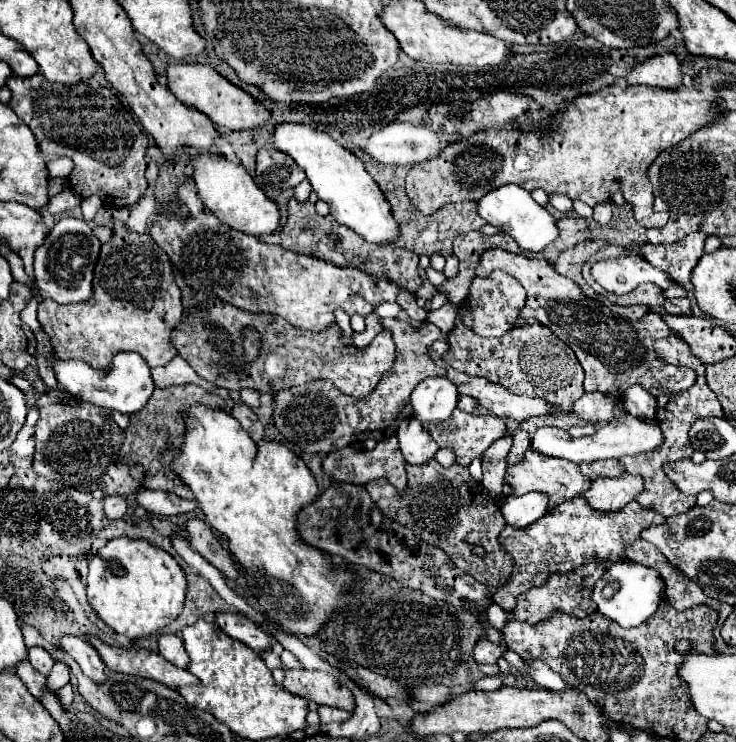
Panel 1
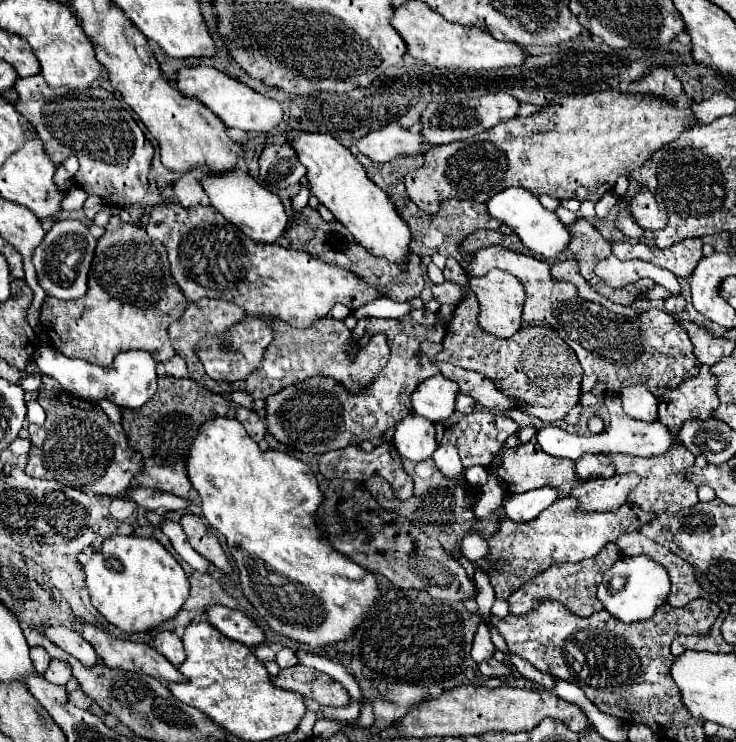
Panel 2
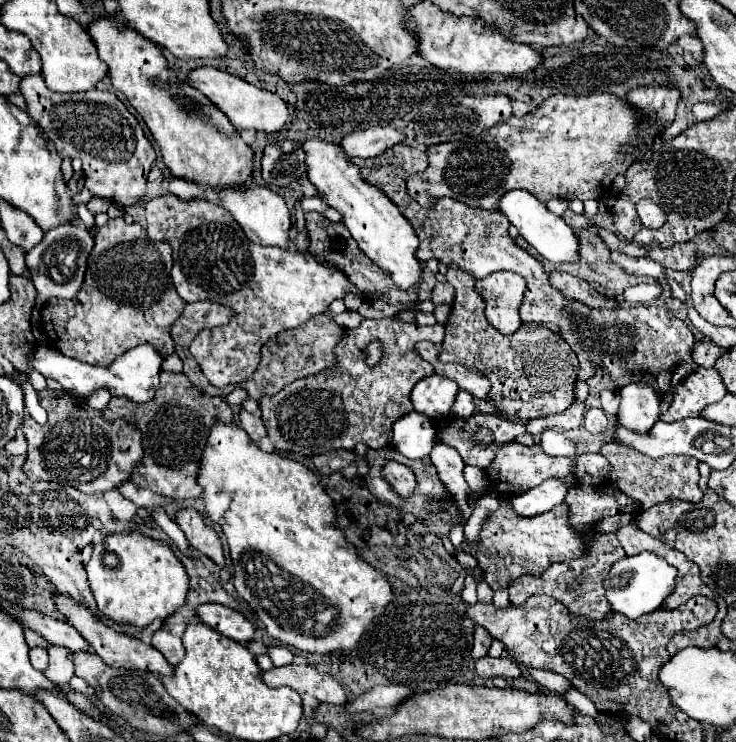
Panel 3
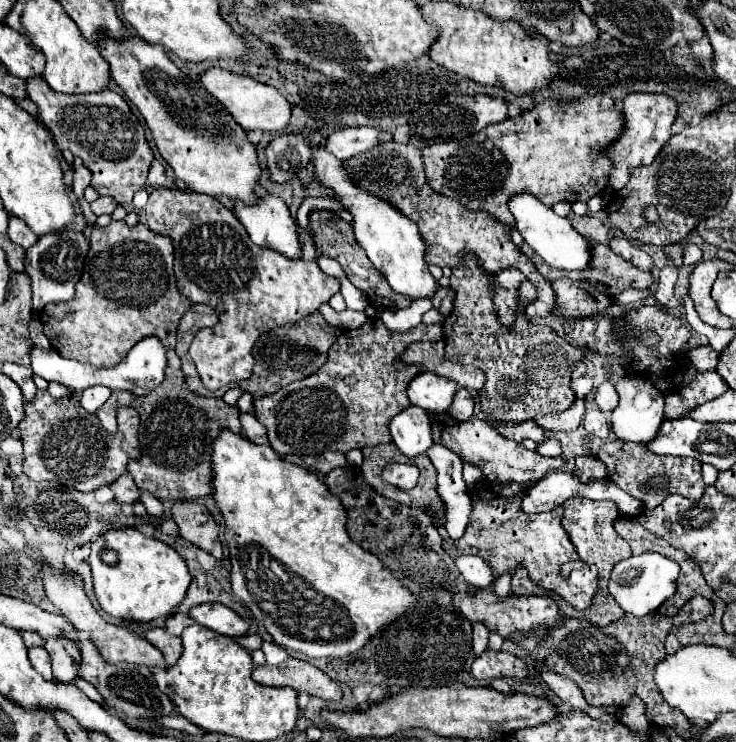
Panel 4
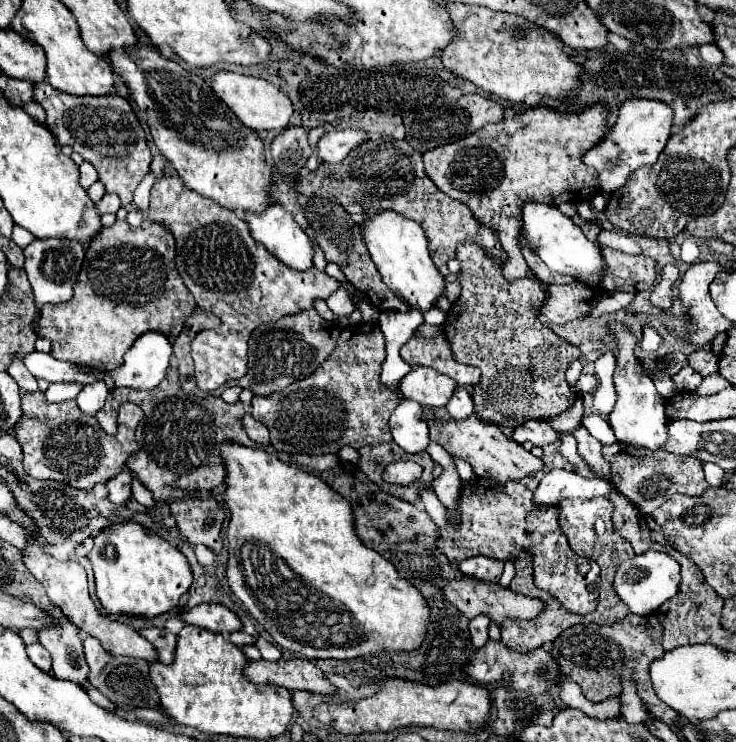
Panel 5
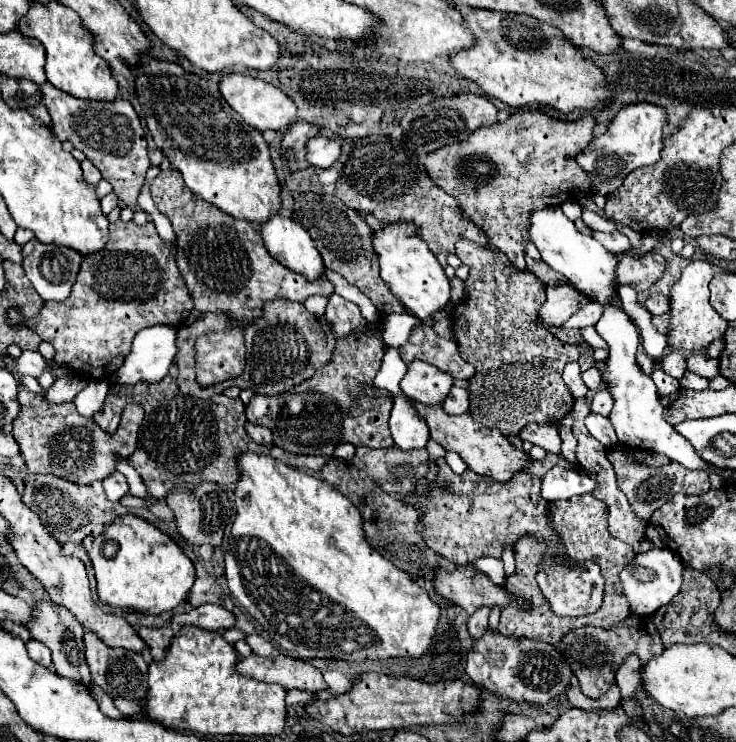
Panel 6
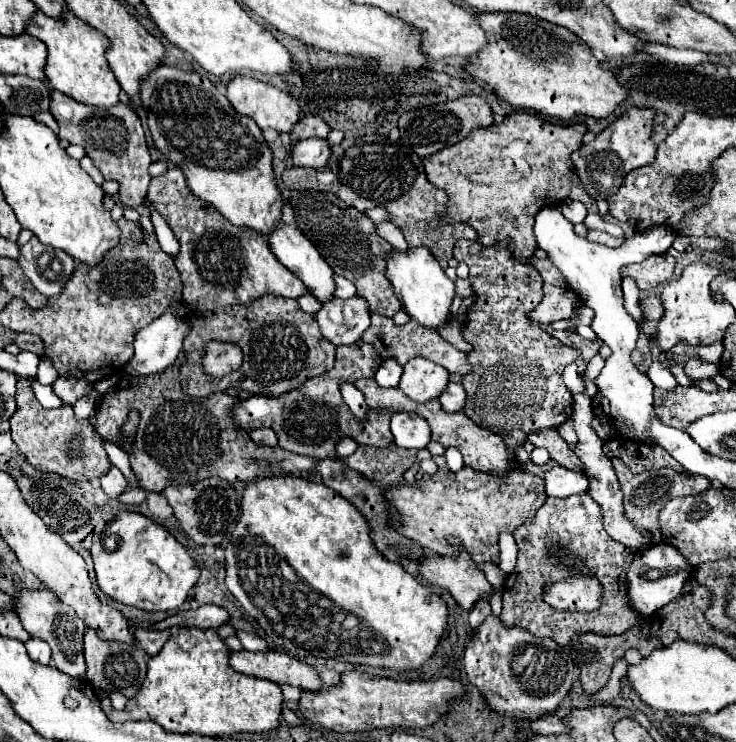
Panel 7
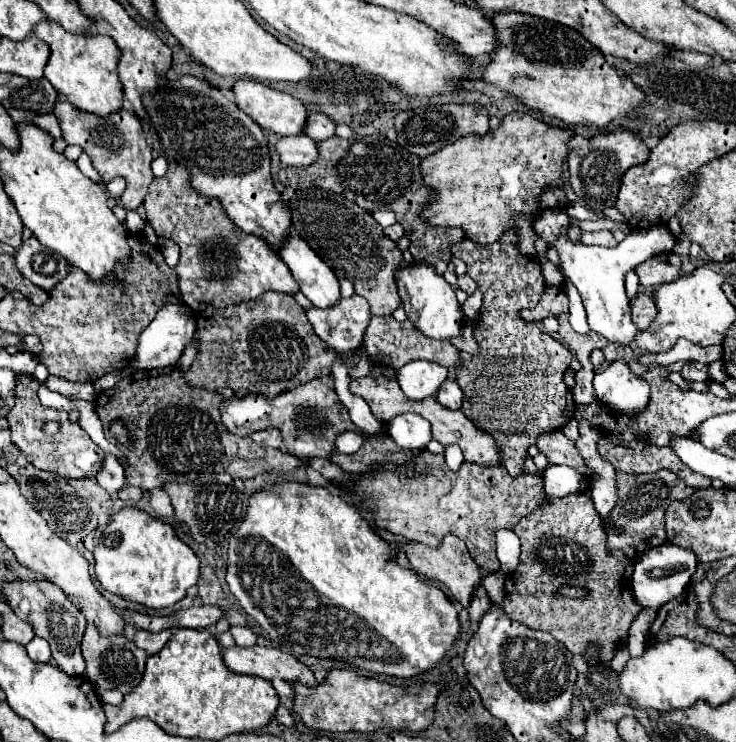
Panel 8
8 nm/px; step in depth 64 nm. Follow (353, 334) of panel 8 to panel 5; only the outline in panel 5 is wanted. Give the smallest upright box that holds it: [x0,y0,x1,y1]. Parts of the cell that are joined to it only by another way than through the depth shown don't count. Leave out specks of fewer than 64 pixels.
[326,288,354,316]

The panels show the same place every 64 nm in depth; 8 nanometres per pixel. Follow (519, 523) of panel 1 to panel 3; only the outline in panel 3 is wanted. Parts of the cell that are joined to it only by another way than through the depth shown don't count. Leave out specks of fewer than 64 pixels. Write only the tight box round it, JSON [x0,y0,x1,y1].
[512,480,570,518]

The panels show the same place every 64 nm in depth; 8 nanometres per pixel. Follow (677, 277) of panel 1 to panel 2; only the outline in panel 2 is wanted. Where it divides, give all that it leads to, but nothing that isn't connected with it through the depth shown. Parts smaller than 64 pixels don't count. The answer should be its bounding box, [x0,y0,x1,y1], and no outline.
[612,238,702,278]

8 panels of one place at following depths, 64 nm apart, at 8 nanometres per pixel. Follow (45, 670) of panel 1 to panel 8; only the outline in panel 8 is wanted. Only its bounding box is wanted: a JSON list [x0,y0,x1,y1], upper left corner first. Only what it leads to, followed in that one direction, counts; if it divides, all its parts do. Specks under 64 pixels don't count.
[26,636,52,662]

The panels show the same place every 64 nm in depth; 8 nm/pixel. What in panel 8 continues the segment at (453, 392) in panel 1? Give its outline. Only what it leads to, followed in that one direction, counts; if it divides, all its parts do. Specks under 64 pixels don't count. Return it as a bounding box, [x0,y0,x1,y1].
[398,360,448,400]

